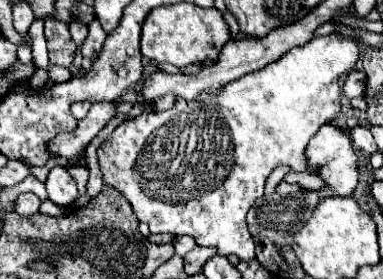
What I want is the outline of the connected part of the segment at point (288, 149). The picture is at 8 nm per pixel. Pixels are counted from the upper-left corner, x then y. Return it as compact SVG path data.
M337 34L313 38L305 46L289 50L285 56L281 56L277 62L265 66L263 70L257 70L257 72L241 76L239 80L235 80L229 86L225 86L219 94L213 94L213 96L211 94L201 94L201 98L197 98L197 100L177 98L177 102L175 102L175 106L171 110L165 110L165 112L143 112L137 118L119 124L109 134L109 138L99 146L97 154L99 154L99 168L103 172L103 180L105 180L105 184L117 188L129 200L129 204L133 206L133 212L139 218L139 222L145 222L153 234L167 232L167 234L173 234L173 236L193 236L197 246L217 248L217 252L221 256L235 254L241 260L253 260L255 258L255 242L253 242L253 238L251 238L251 234L247 230L247 222L245 222L245 216L247 216L249 208L255 204L255 200L259 196L263 196L265 180L267 180L267 176L277 166L285 166L287 164L295 172L305 172L307 170L305 146L317 134L317 130L323 126L323 122L329 122L329 120L337 118L337 114L341 112L341 86L339 86L339 78L347 76L353 70L357 58L359 58L359 44L357 44L357 40L345 40L345 38L337 36Z

